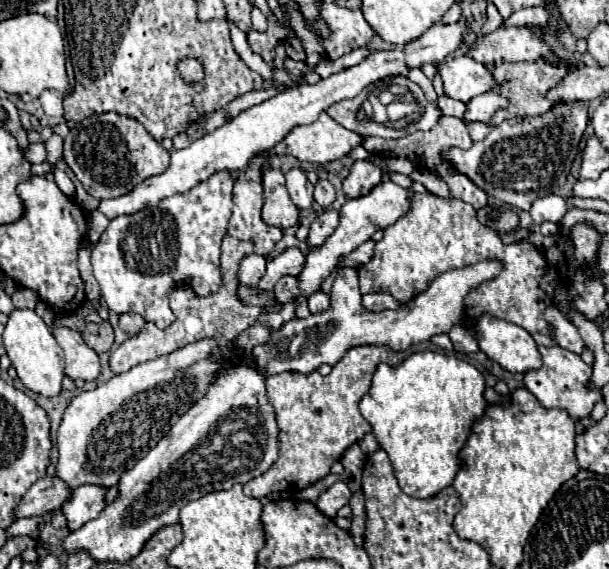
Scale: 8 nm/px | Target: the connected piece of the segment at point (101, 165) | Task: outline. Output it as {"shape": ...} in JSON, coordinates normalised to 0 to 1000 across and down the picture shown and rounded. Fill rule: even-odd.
{"shape":[[[190,197],[144,204],[105,243],[105,281],[135,320],[141,337],[158,351],[204,344],[240,313],[266,306],[276,295],[276,274],[279,267],[269,264],[266,253],[256,250],[227,211],[197,204]]]}

